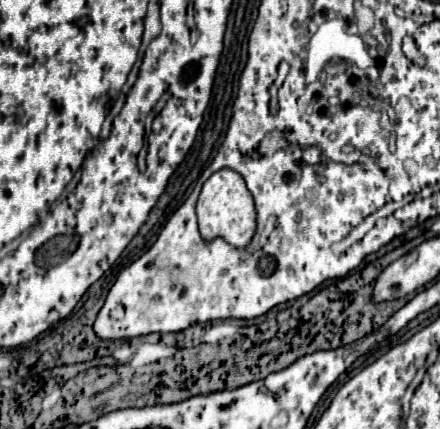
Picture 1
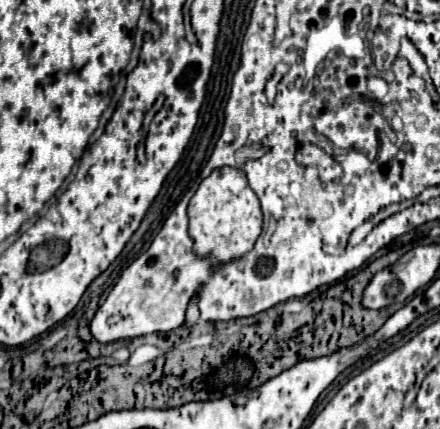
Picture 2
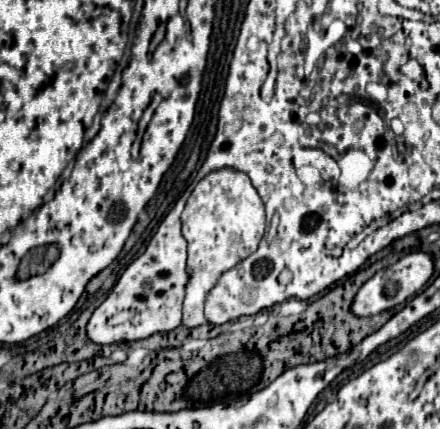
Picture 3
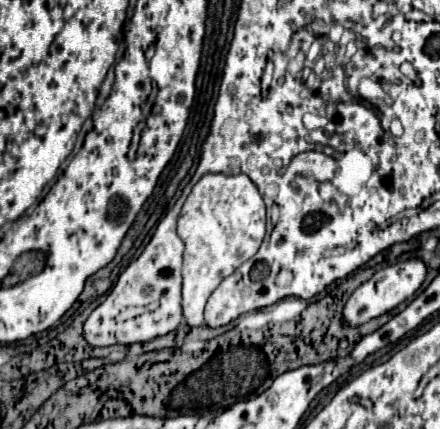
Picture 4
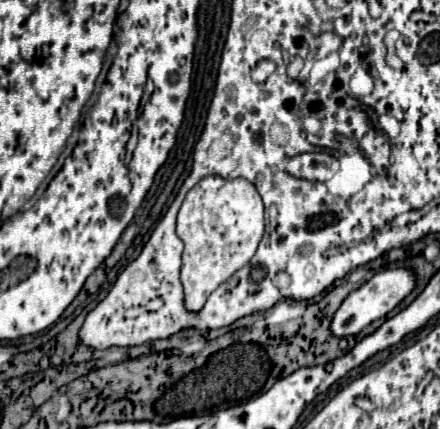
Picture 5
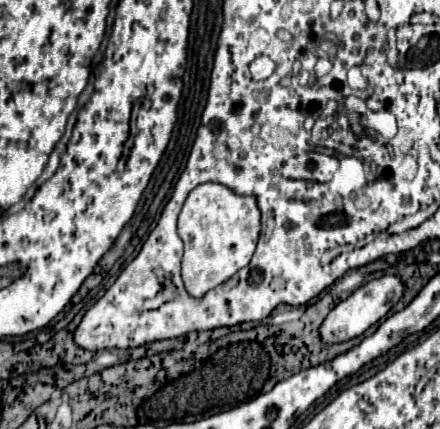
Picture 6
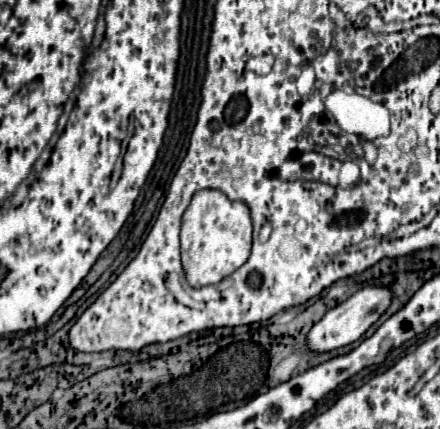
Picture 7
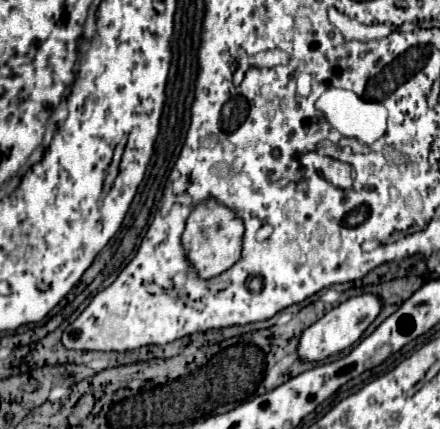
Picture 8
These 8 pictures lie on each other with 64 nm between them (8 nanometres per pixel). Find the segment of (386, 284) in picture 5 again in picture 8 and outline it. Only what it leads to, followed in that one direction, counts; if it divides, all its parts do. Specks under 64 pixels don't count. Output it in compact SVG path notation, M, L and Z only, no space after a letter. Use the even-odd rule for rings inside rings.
M362 294L362 296L354 296L346 302L342 302L340 306L332 308L328 314L324 314L318 322L314 322L310 328L306 328L300 336L300 344L296 348L298 360L302 362L320 362L326 360L328 356L346 350L348 346L352 346L362 332L374 322L374 318L380 314L380 300L374 294Z

